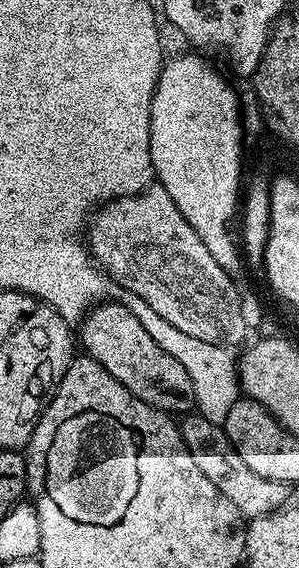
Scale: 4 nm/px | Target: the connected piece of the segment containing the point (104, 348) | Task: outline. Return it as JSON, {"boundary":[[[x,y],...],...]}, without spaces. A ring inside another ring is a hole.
{"boundary":[[[101,302],[99,306],[92,307],[84,315],[84,321],[79,323],[78,342],[84,345],[85,355],[98,360],[98,364],[118,380],[118,384],[155,410],[162,410],[169,416],[183,416],[196,410],[194,384],[186,368],[182,368],[166,348],[158,345],[154,336],[142,328],[138,316],[122,303]]]}

